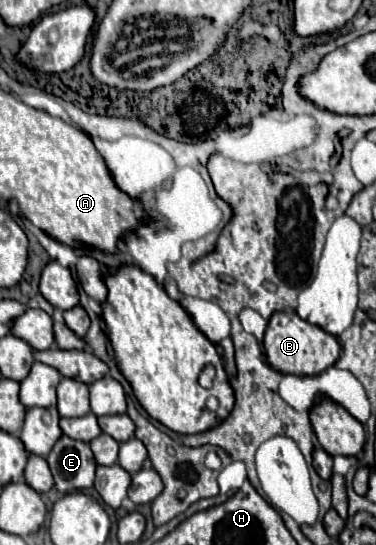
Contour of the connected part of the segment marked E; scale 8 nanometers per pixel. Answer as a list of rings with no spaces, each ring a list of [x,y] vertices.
[[[61,436],[49,452],[47,462],[59,492],[65,494],[93,486],[97,464],[87,442],[77,442],[69,436]]]

